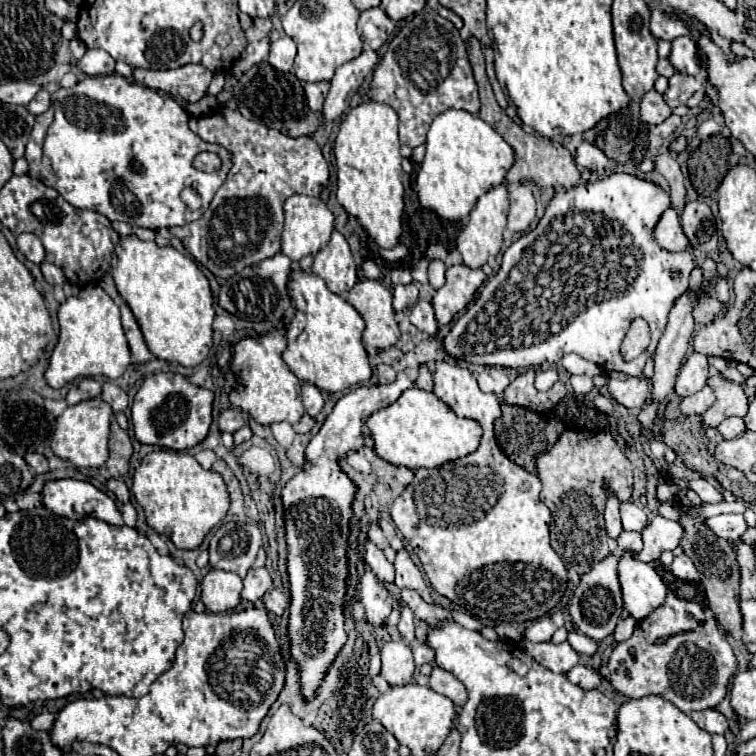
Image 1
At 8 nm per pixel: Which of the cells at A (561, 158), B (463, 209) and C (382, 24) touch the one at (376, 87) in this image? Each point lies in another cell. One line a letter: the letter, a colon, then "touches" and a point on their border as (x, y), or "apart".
A: touches (473, 78)
B: touches (443, 112)
C: touches (388, 41)

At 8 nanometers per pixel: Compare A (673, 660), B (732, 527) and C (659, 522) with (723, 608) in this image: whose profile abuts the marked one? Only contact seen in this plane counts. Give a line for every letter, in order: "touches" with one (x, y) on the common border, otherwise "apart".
A: touches (718, 623)
B: touches (713, 532)
C: touches (683, 533)

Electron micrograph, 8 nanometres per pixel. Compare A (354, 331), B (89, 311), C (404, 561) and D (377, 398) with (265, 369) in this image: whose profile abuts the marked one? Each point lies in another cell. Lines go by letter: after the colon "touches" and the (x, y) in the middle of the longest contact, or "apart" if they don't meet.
A: touches (287, 364)
B: apart
C: apart
D: apart

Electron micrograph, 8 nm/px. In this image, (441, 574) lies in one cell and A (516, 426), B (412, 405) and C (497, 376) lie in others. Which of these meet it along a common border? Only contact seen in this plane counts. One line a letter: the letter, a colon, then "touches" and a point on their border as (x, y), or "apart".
A: touches (503, 452)
B: touches (459, 416)
C: touches (483, 390)

